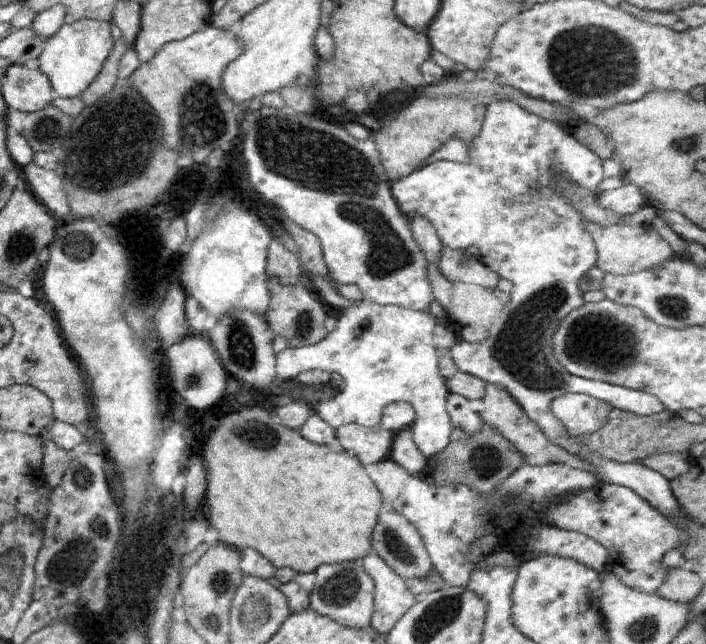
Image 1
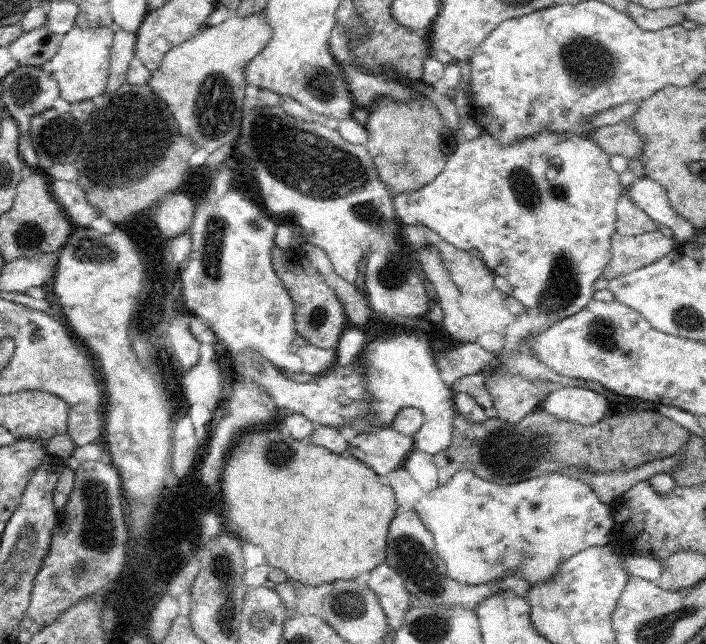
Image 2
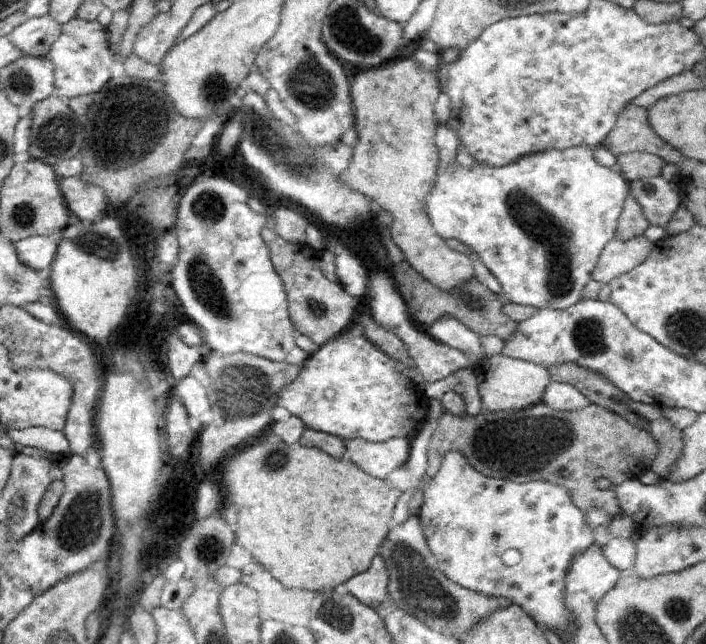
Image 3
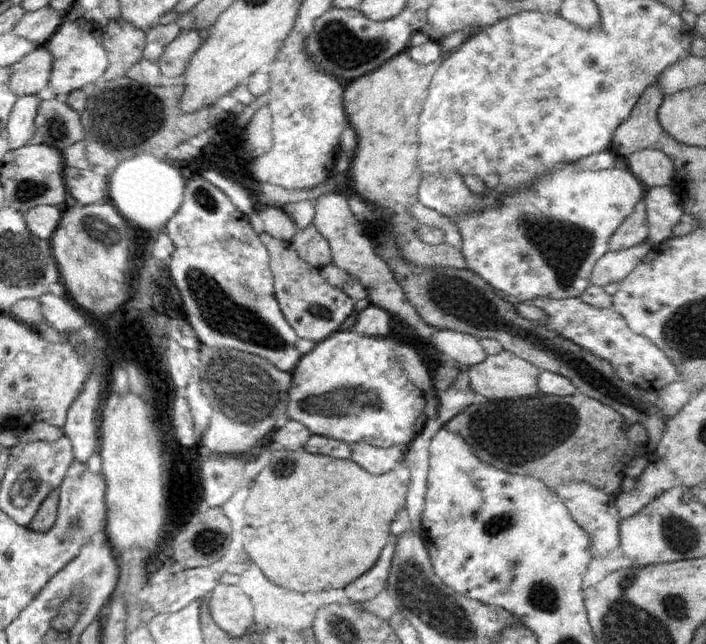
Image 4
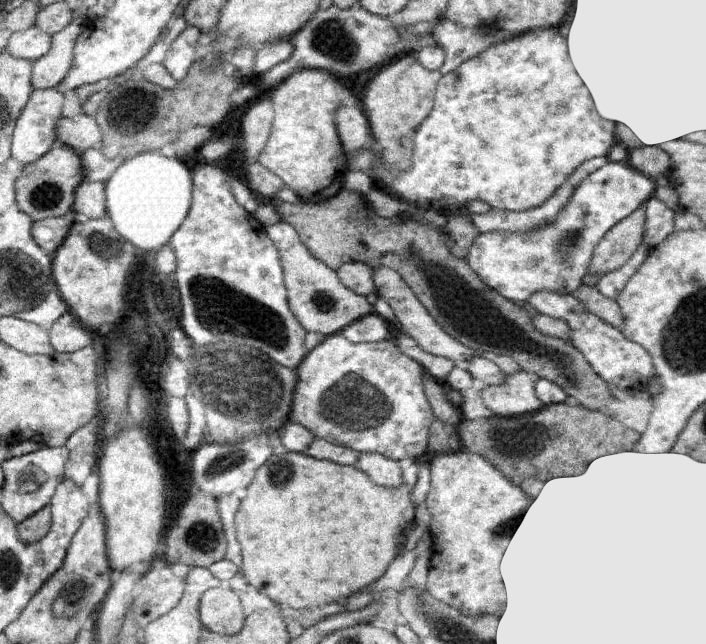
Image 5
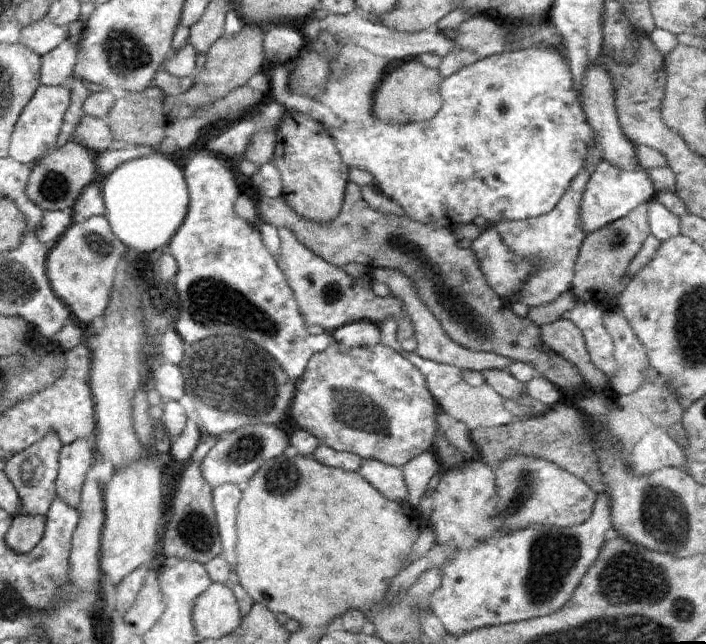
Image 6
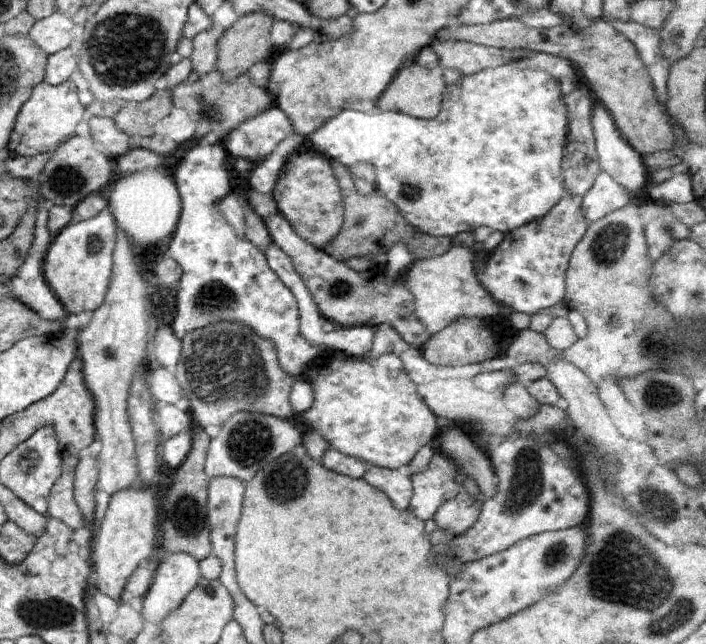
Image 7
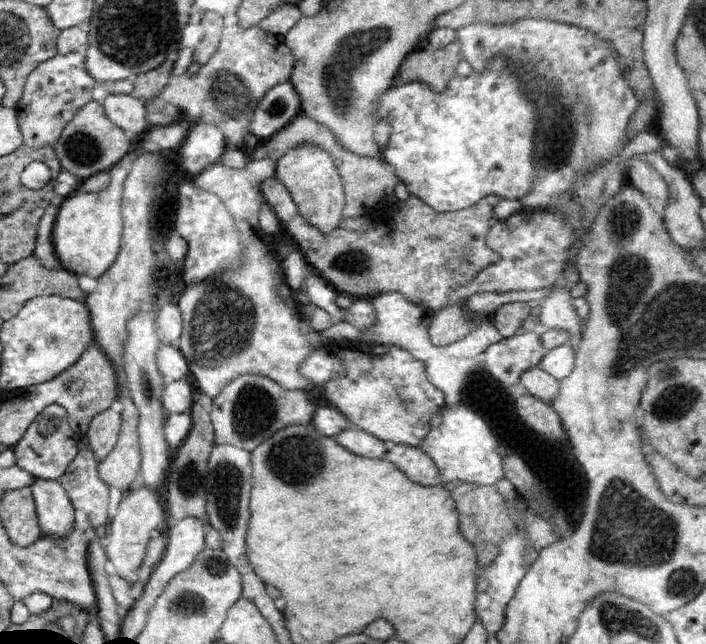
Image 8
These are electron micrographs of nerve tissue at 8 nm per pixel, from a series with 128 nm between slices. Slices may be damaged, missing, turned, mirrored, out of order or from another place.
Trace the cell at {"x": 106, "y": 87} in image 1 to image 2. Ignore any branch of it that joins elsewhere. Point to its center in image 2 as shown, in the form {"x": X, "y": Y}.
{"x": 124, "y": 46}

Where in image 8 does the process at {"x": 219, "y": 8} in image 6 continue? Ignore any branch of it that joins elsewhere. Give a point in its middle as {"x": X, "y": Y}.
{"x": 213, "y": 24}

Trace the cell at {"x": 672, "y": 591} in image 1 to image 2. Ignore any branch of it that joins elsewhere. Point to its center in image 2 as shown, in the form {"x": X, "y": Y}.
{"x": 683, "y": 570}

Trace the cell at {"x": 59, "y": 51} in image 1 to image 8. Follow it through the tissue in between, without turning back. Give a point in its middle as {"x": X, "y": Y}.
{"x": 139, "y": 16}

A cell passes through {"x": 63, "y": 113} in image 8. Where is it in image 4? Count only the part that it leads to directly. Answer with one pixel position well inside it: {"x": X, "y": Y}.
{"x": 21, "y": 123}

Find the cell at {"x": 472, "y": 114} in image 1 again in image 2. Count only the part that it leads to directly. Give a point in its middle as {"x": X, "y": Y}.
{"x": 406, "y": 143}

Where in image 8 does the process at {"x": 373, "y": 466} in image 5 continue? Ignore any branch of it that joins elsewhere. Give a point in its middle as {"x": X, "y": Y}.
{"x": 412, "y": 460}

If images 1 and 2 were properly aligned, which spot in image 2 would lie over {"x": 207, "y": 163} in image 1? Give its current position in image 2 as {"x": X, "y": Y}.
{"x": 214, "y": 168}

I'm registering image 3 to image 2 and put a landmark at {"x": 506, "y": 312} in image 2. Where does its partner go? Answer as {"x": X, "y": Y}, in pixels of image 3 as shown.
{"x": 498, "y": 310}

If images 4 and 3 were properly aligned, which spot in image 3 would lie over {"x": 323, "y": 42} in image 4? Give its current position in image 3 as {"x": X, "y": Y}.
{"x": 326, "y": 31}

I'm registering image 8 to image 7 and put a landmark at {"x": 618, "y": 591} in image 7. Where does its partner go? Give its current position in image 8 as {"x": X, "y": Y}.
{"x": 624, "y": 556}

